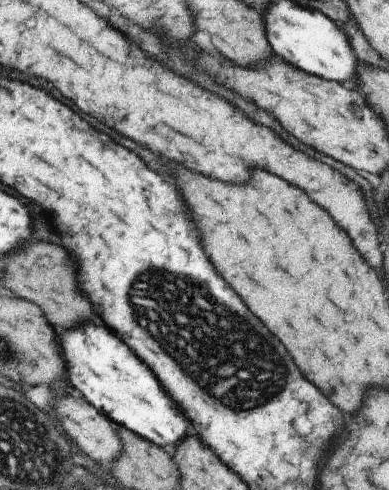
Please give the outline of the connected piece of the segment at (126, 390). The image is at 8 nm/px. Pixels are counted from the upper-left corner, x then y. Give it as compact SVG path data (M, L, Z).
M81 323L79 327L58 332L57 345L59 345L59 353L61 353L65 364L65 379L81 393L82 398L89 405L92 405L97 413L111 420L115 425L135 433L141 439L147 439L149 443L153 443L157 447L173 448L173 445L181 443L183 437L187 437L189 421L185 419L185 415L177 409L175 401L169 395L165 395L165 391L161 391L161 387L159 387L157 379L153 377L153 373L133 355L133 351L127 349L125 343L121 343L121 339L117 339L105 327L91 325L91 323L85 323L85 325Z

